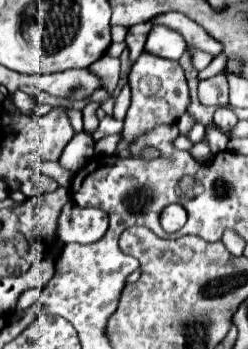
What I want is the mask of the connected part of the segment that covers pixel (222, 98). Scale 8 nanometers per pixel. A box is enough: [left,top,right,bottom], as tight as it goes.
[199,74,229,106]

